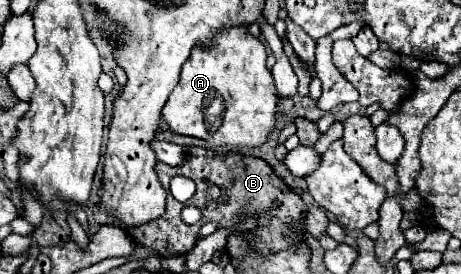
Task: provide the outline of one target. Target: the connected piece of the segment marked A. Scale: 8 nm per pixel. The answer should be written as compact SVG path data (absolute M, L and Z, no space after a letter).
M236 26L232 30L222 30L212 50L192 50L188 62L184 62L182 66L180 80L164 106L164 120L176 134L206 140L210 148L262 146L268 140L270 132L276 128L276 104L278 92L274 86L274 78L266 68L264 44L258 38L250 36L244 26Z

